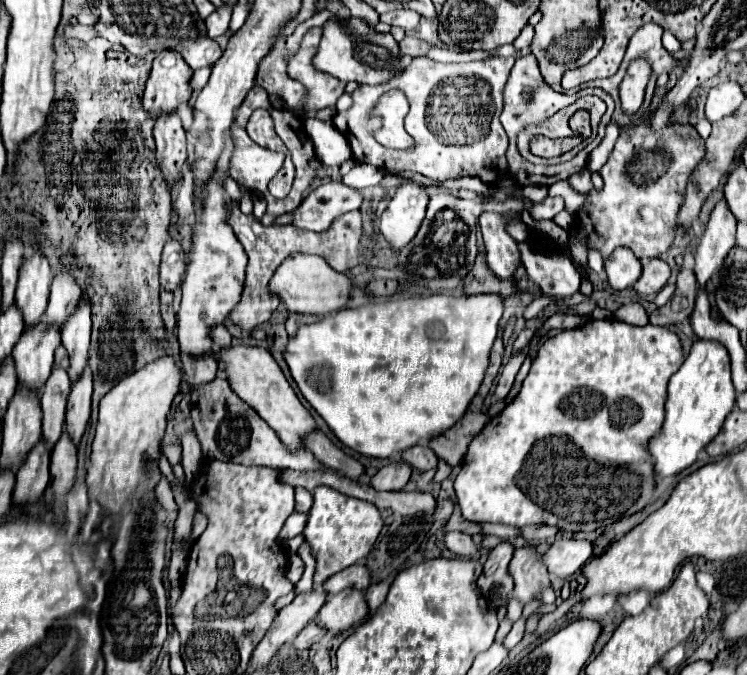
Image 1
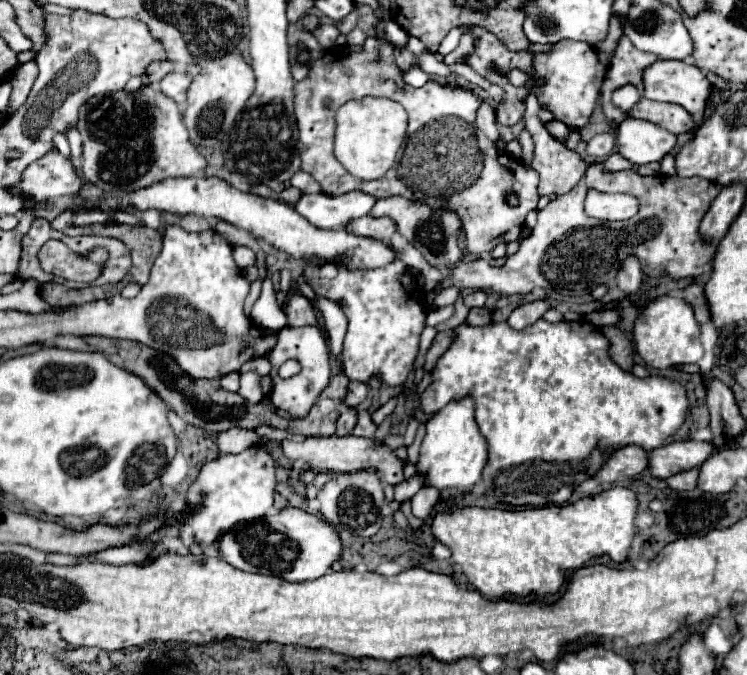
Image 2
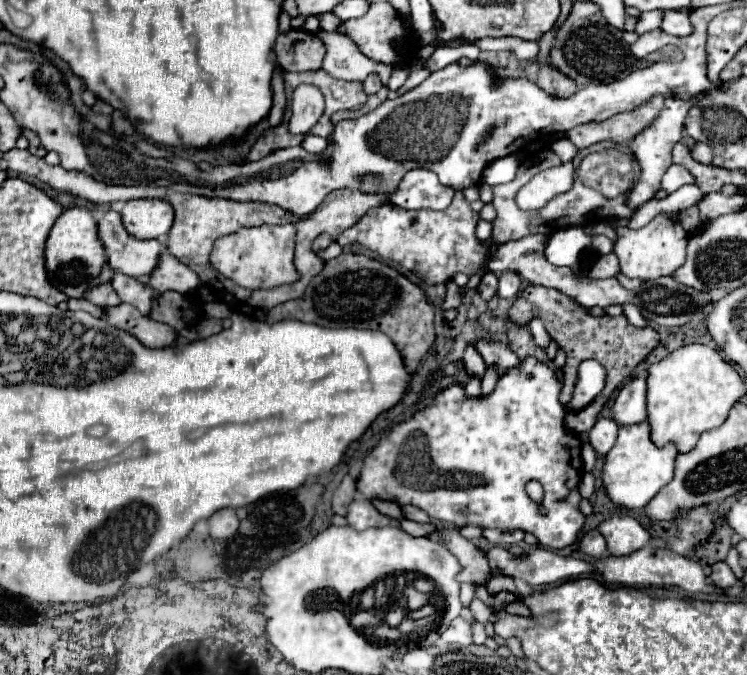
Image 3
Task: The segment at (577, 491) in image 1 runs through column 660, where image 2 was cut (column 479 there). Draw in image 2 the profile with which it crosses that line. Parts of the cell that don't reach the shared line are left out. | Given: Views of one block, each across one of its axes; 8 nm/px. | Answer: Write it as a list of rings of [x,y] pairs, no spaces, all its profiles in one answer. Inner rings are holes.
[[[538,320],[532,326],[524,328],[524,330],[514,330],[510,328],[506,322],[498,322],[498,324],[490,324],[490,326],[458,326],[458,338],[454,340],[454,344],[448,348],[448,352],[436,362],[436,368],[432,372],[432,384],[424,390],[424,394],[420,396],[420,408],[426,414],[434,414],[438,412],[442,406],[446,406],[450,400],[458,400],[466,394],[472,394],[476,400],[476,420],[480,426],[480,432],[486,436],[488,442],[488,464],[482,472],[482,480],[486,484],[486,494],[494,496],[496,500],[514,504],[514,506],[550,506],[550,504],[566,504],[570,500],[572,494],[572,486],[580,484],[582,478],[586,476],[594,476],[604,460],[618,448],[626,446],[626,444],[636,444],[644,450],[650,448],[658,448],[666,438],[670,438],[682,424],[688,412],[688,398],[686,398],[686,390],[682,384],[664,378],[664,376],[648,376],[648,378],[636,378],[632,372],[622,372],[622,368],[618,364],[614,364],[608,356],[608,340],[604,338],[604,334],[600,334],[600,330],[588,322],[546,322],[546,320]]]

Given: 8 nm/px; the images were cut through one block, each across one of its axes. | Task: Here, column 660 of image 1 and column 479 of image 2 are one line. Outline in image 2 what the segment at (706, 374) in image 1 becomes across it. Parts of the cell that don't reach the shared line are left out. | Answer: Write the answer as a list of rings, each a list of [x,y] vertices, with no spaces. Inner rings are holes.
[[[466,396],[462,400],[448,402],[438,410],[426,424],[426,436],[420,446],[418,472],[434,488],[460,488],[470,490],[480,478],[488,462],[486,438],[480,434],[480,428],[474,420],[474,398]]]

